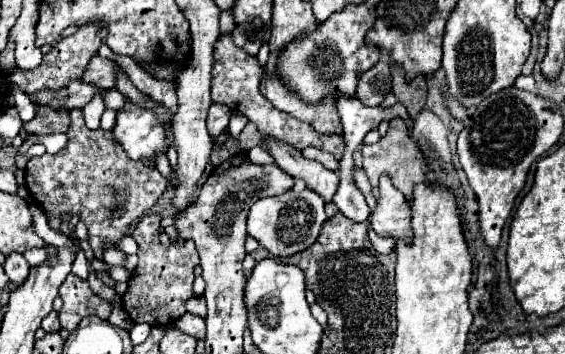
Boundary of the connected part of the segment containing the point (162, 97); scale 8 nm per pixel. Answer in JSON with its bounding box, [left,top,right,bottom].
[98,43,178,115]

